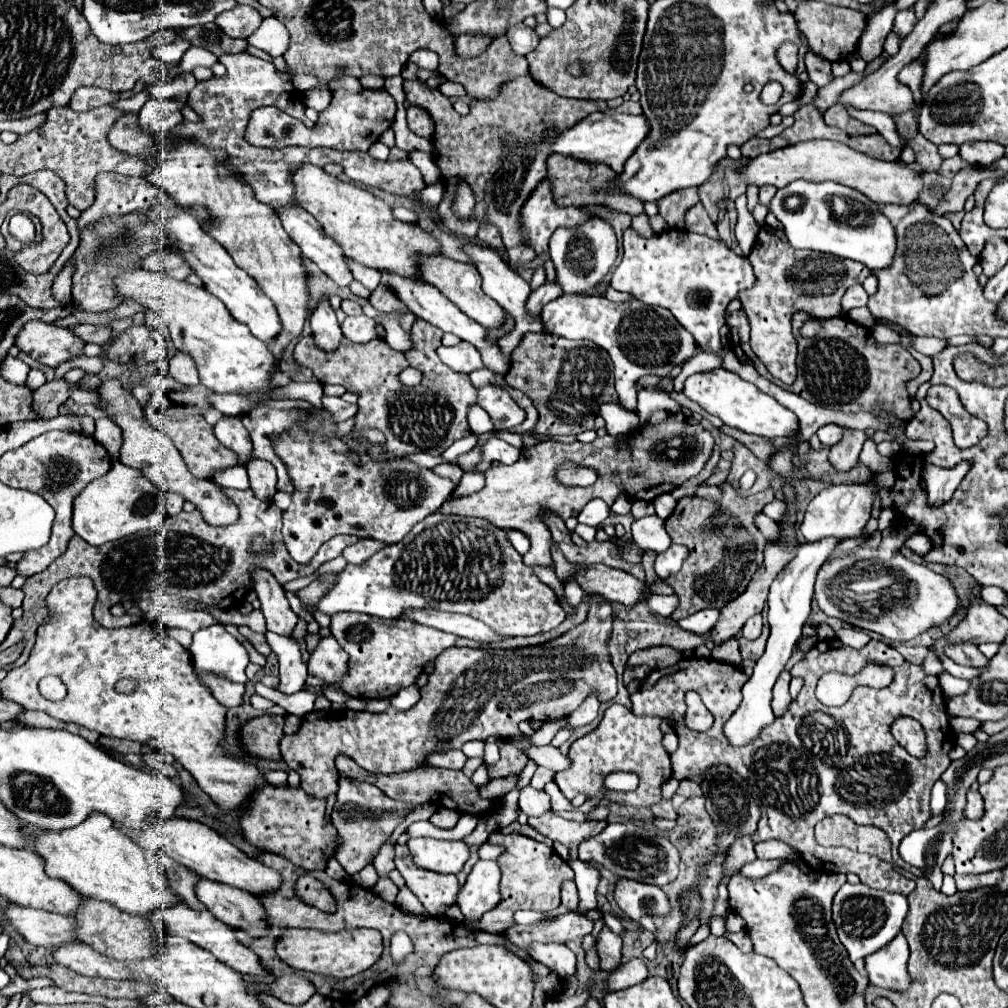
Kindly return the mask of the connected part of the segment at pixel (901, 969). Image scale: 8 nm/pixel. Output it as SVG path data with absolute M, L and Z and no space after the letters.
M898 934L886 948L866 956L868 978L878 988L904 992L910 986L908 974L908 944L904 934Z

